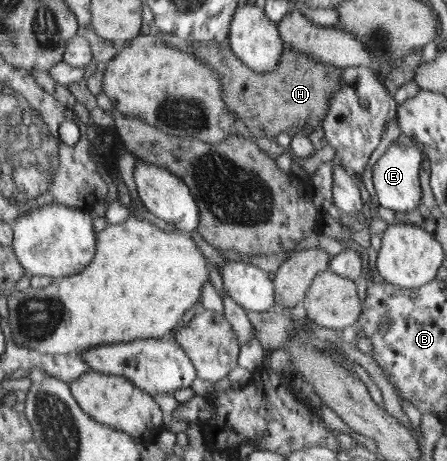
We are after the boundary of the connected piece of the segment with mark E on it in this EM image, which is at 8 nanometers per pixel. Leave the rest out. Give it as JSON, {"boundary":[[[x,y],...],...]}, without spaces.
{"boundary":[[[395,140],[391,141],[389,148],[378,157],[371,169],[377,203],[382,208],[393,212],[410,212],[418,207],[420,202],[419,169],[424,160],[428,159],[425,153],[413,145],[398,145]]]}

